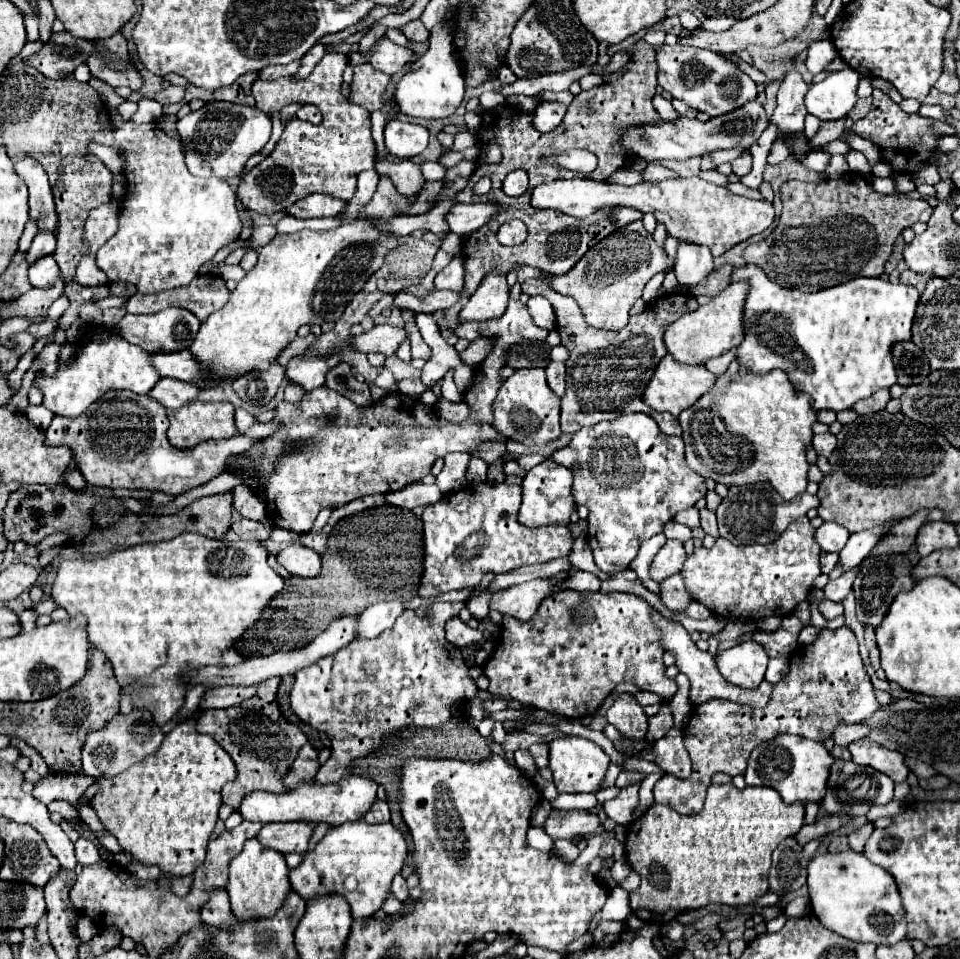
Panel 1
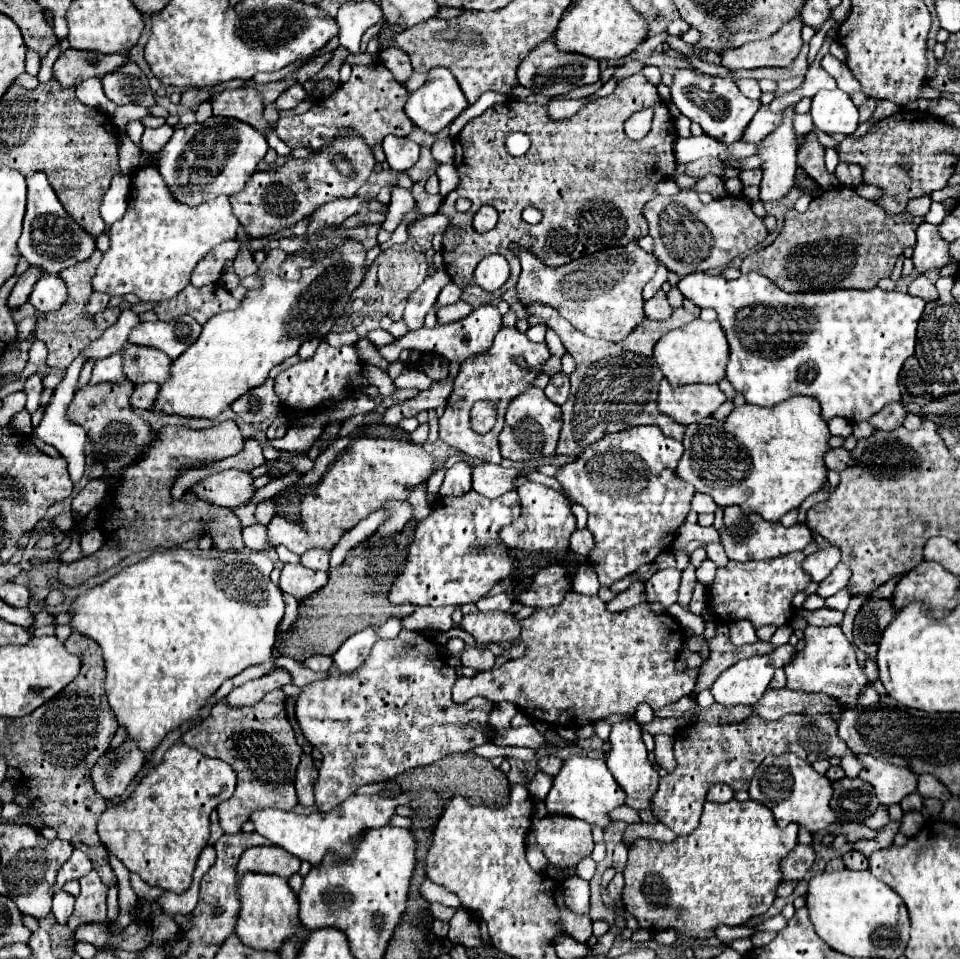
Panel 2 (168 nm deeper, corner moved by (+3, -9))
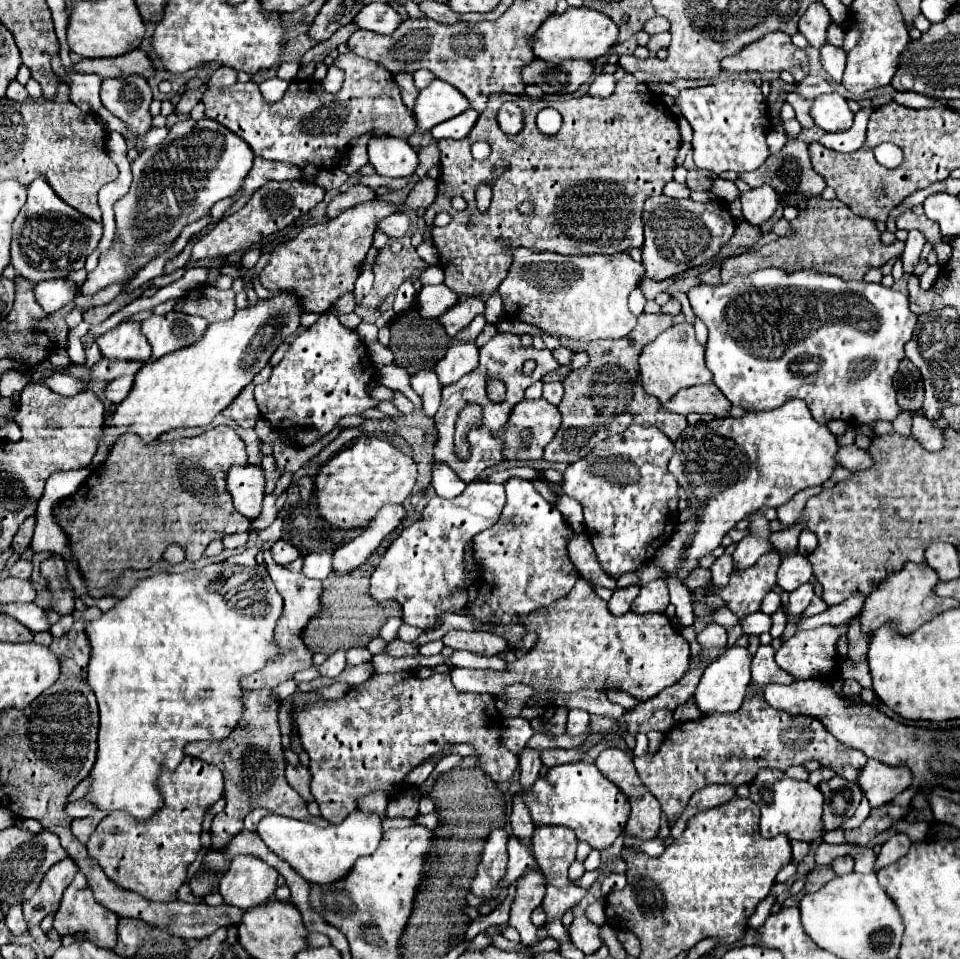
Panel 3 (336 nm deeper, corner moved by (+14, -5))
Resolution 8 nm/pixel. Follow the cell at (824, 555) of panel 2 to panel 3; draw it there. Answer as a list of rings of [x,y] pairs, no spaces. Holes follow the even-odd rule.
[[[802,554],[790,556],[786,558],[776,574],[776,582],[784,592],[792,592],[798,586],[802,586],[804,582],[808,582],[812,576],[812,568],[808,564],[808,560]]]

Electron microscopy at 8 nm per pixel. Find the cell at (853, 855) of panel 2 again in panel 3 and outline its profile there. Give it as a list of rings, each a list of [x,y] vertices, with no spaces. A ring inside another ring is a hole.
[[[840,856],[840,858],[836,858],[836,860],[832,862],[832,870],[834,870],[836,874],[848,874],[848,872],[852,872],[852,868],[854,868],[852,856]]]

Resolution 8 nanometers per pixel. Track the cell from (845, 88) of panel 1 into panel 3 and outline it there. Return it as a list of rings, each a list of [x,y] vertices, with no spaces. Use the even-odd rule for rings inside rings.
[[[832,92],[832,94],[818,96],[814,100],[812,118],[826,132],[844,132],[852,126],[854,112],[850,110],[848,102],[840,94]]]

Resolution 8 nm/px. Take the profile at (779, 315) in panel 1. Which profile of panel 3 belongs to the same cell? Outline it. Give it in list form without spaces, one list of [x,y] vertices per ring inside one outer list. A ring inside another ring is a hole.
[[[766,268],[756,270],[748,276],[736,276],[726,284],[698,284],[690,288],[688,292],[690,304],[694,314],[706,324],[708,328],[708,344],[706,344],[706,366],[714,374],[714,384],[720,388],[720,392],[734,404],[742,406],[744,410],[774,410],[782,406],[790,398],[800,398],[806,402],[812,418],[818,424],[828,424],[830,420],[844,420],[850,424],[870,424],[878,420],[894,420],[900,414],[900,406],[896,402],[896,390],[894,390],[894,374],[898,372],[900,362],[904,360],[904,346],[914,334],[914,326],[918,322],[918,316],[908,308],[908,296],[902,292],[896,292],[892,288],[886,288],[882,284],[870,284],[870,282],[846,282],[832,274],[812,272],[812,270],[800,270],[800,272],[786,272],[780,268]]]

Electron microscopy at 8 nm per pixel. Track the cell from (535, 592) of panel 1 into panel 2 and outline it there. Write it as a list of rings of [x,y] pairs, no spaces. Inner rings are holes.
[[[489,610],[467,614],[461,622],[461,628],[467,630],[479,644],[489,642],[511,642],[521,632],[521,622],[515,618],[513,612],[503,610]]]

